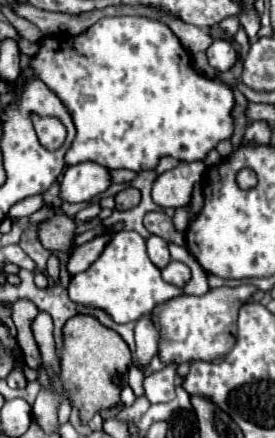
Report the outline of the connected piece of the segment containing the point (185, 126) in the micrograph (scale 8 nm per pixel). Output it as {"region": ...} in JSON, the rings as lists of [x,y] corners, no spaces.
{"region":[[[116,16],[116,18],[100,18],[94,26],[90,26],[86,32],[78,34],[78,36],[46,36],[40,44],[40,50],[38,54],[30,60],[30,68],[28,70],[22,70],[22,82],[28,82],[32,78],[38,76],[38,80],[42,80],[58,98],[60,102],[66,106],[66,110],[70,112],[72,116],[72,122],[76,126],[76,138],[70,146],[70,150],[66,152],[66,164],[72,166],[72,164],[78,164],[78,162],[86,162],[86,160],[92,160],[92,162],[98,162],[110,170],[114,168],[126,168],[126,170],[134,170],[134,172],[140,172],[140,170],[154,170],[158,160],[164,158],[164,156],[172,156],[176,160],[182,160],[182,162],[196,162],[196,160],[204,160],[206,154],[224,138],[230,138],[232,136],[232,130],[234,130],[234,118],[232,118],[232,110],[234,110],[234,94],[230,90],[230,86],[222,84],[222,82],[214,82],[206,76],[200,76],[194,66],[192,66],[192,58],[190,58],[190,52],[180,44],[178,36],[160,20],[150,20],[150,18],[144,18],[144,16]]]}

